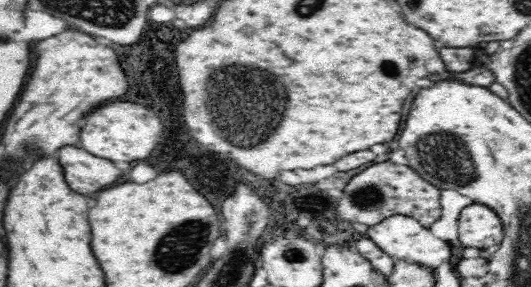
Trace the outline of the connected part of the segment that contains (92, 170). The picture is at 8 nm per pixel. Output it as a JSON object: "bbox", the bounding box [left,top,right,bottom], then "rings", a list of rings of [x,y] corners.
{"bbox":[59,146,121,194],"rings":[[[73,146],[59,150],[59,164],[65,172],[69,188],[79,194],[91,194],[101,188],[107,188],[121,176],[113,162],[97,158]]]}

